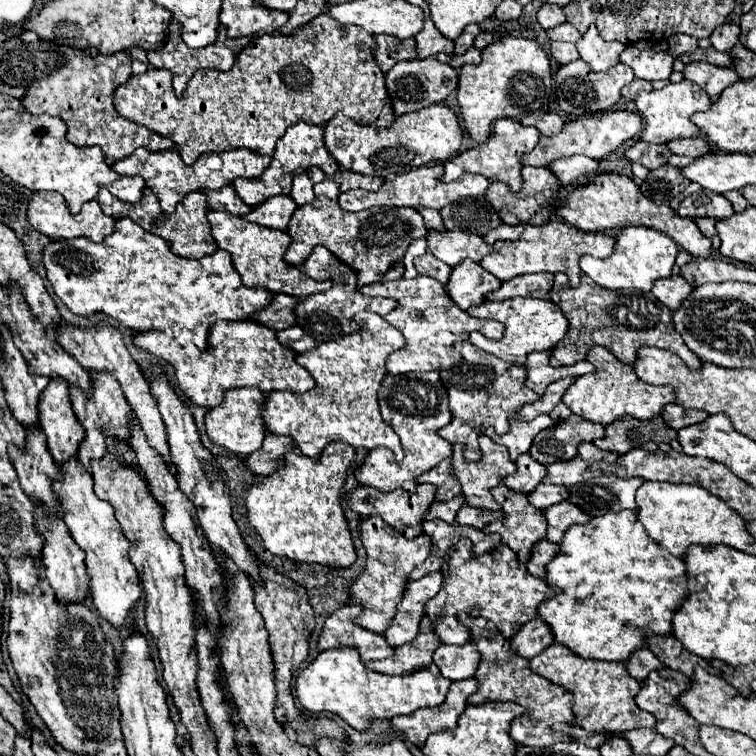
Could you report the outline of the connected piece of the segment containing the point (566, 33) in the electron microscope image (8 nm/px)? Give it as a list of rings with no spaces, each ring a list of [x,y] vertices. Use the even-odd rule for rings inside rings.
[[[562,23],[558,27],[546,29],[546,35],[548,35],[550,41],[570,41],[570,43],[576,43],[580,39],[580,33],[570,23]]]

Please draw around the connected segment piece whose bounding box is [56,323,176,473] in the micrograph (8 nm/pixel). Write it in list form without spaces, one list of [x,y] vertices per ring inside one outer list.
[[[62,323],[56,331],[56,341],[88,371],[104,371],[104,373],[110,373],[122,387],[124,391],[124,397],[128,399],[132,411],[136,413],[138,417],[138,423],[146,435],[146,441],[150,447],[154,447],[160,457],[164,459],[166,467],[170,467],[170,471],[174,473],[176,467],[170,463],[170,449],[168,449],[168,441],[166,441],[166,429],[164,429],[164,423],[162,423],[162,417],[160,417],[160,411],[158,411],[158,405],[156,405],[156,399],[152,397],[150,393],[150,383],[148,379],[140,373],[136,361],[130,357],[124,341],[122,341],[122,335],[118,329],[110,327],[108,323],[102,323],[102,325],[96,325],[96,327],[90,327],[90,329],[78,329],[78,327],[70,327],[66,323]]]

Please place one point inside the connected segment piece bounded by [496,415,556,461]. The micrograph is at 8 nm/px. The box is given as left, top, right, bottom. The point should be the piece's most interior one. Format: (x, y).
(519, 437)

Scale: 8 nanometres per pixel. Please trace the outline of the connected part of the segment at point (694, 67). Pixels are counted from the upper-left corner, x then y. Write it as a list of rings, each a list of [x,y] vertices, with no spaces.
[[[688,63],[682,71],[684,79],[700,85],[710,99],[718,99],[718,95],[732,83],[736,83],[740,77],[734,75],[734,71],[728,71],[724,67],[716,67],[710,63]]]

